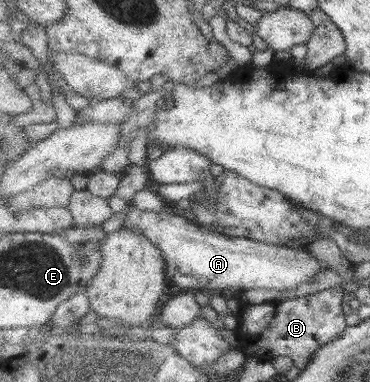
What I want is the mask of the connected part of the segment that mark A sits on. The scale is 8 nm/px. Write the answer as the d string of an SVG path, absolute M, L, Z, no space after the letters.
M132 208L127 211L123 227L131 227L150 238L163 251L169 282L190 291L234 286L240 291L251 288L289 291L314 281L321 271L329 270L307 250L219 234L169 210L157 213Z

